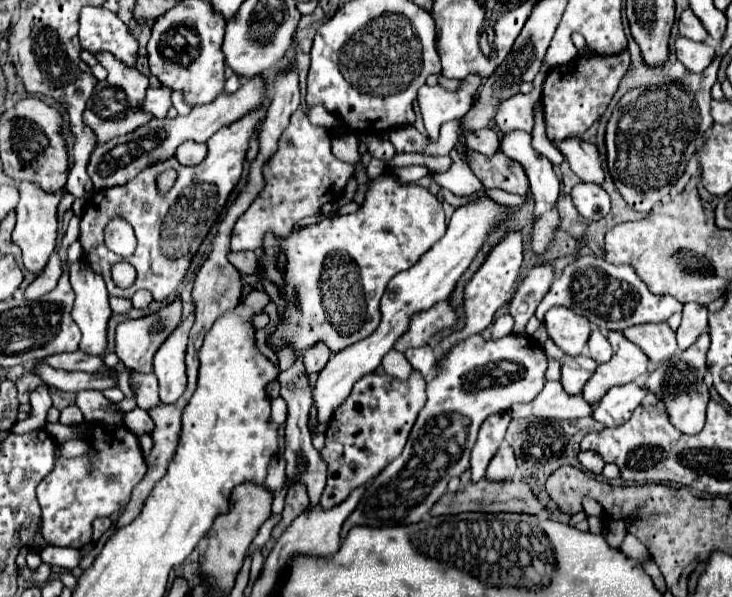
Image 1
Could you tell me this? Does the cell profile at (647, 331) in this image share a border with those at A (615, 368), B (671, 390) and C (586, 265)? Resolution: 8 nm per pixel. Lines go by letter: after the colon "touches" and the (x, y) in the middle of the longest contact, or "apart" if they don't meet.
A: touches (637, 346)
B: touches (665, 359)
C: touches (643, 323)

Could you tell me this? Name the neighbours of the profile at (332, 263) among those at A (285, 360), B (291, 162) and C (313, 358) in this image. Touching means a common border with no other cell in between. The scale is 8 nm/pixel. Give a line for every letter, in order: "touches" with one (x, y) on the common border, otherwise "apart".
A: touches (288, 347)
B: touches (275, 238)
C: touches (316, 343)

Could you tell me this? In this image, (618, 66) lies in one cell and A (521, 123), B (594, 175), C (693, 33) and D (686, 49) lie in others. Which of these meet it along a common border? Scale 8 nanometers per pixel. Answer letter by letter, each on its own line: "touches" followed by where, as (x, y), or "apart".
A: touches (543, 83)
B: touches (568, 138)
C: apart
D: apart

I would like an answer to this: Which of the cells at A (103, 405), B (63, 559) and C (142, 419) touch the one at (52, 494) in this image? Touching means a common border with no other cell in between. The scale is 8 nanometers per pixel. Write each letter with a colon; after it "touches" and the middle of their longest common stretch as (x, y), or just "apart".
A: touches (105, 423)
B: touches (63, 546)
C: touches (131, 430)

